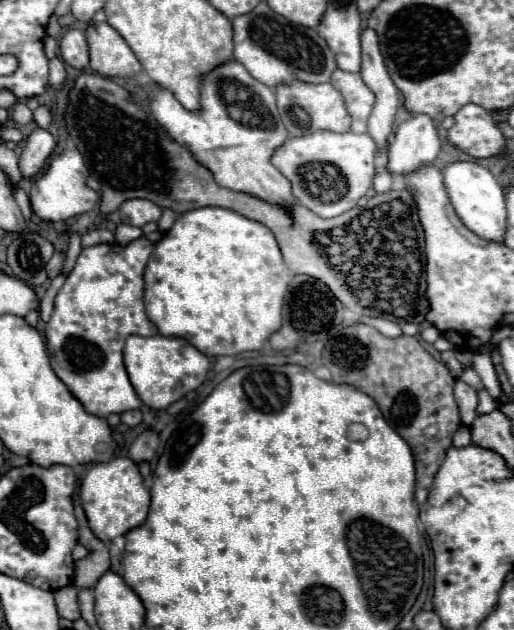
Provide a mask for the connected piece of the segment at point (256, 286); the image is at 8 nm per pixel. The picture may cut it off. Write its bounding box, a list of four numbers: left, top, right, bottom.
[144,208,292,358]

